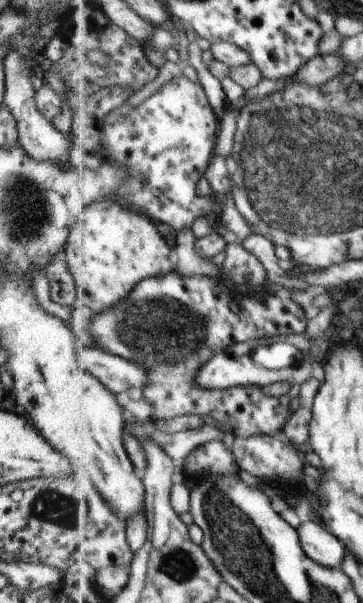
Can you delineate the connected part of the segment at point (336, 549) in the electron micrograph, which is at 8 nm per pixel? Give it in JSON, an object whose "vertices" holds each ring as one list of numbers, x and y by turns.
{"vertices":[[314,521,302,523,298,531,304,543,304,551,308,551,310,559,314,559,316,563,324,567,332,567,332,569,342,567,346,549,330,531,326,531,320,523,314,523]]}

